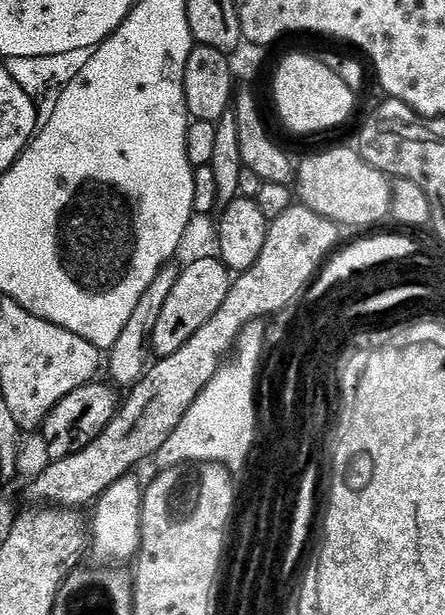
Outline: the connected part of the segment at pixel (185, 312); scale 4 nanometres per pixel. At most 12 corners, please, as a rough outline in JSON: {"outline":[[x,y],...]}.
{"outline":[[219,257],[179,270],[150,349],[169,357],[222,307]]}

